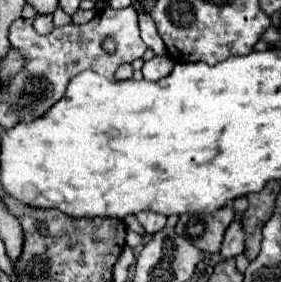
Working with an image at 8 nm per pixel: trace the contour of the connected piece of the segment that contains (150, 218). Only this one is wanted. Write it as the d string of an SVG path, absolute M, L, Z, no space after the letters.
M139 212L135 218L145 228L147 234L155 234L157 230L161 230L165 226L165 216L157 214L157 212Z

